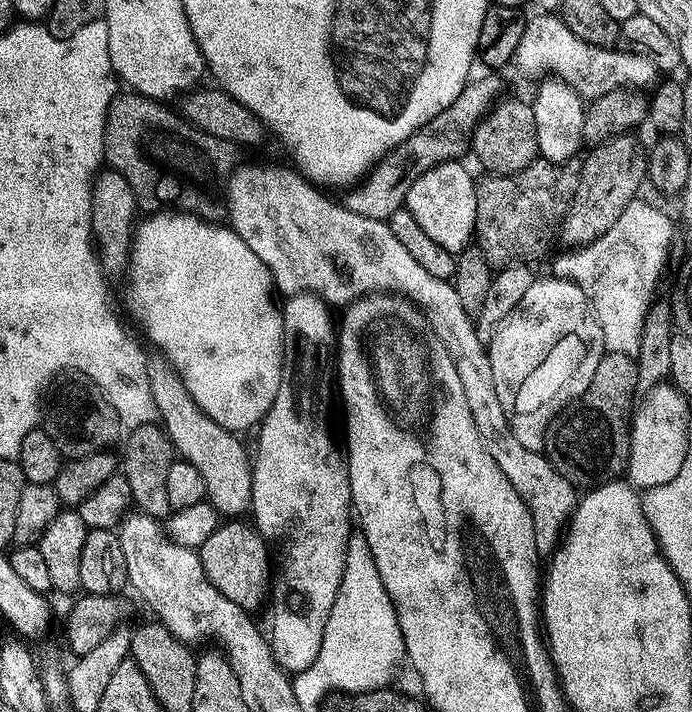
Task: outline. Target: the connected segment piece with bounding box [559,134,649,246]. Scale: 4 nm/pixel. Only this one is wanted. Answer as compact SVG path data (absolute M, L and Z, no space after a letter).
M632 134L615 136L604 144L595 145L589 151L592 153L586 158L583 157L578 178L578 190L574 190L574 202L570 202L570 210L560 227L559 239L568 243L565 245L583 246L598 239L602 234L606 234L606 230L610 230L610 226L614 226L614 222L618 222L622 210L626 210L626 206L630 206L630 202L641 195L640 187L645 187L648 175L649 153L645 146L643 148L634 137L635 135Z

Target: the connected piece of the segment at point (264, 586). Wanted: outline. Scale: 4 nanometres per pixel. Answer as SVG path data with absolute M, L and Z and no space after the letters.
M232 518L227 522L217 523L214 534L202 542L198 549L202 570L206 570L206 578L216 587L218 594L226 594L234 606L242 606L253 610L260 603L265 603L270 592L270 575L268 576L269 545L251 523L240 518Z

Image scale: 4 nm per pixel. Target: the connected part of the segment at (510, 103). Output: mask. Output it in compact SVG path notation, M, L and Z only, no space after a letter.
M497 99L481 116L470 139L471 155L476 155L476 160L485 168L485 173L497 176L508 176L522 170L538 156L538 138L531 103L527 99L504 99Z

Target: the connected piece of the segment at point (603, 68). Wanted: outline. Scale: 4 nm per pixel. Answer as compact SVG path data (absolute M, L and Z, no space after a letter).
M536 14L524 25L522 42L518 42L518 50L514 57L515 67L529 72L535 78L545 74L553 74L564 80L585 101L597 100L611 92L621 90L644 90L647 84L655 85L657 61L651 56L644 56L639 50L620 52L616 48L599 48L582 42L560 21L556 14Z

